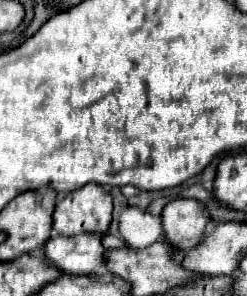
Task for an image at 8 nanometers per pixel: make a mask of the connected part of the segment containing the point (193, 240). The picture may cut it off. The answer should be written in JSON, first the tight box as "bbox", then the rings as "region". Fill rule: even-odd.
{"bbox":[162,199,212,253],"region":[[[174,199],[162,211],[164,237],[184,253],[190,251],[190,249],[196,249],[202,243],[208,223],[212,223],[208,207],[202,201],[196,201],[196,199]]]}

